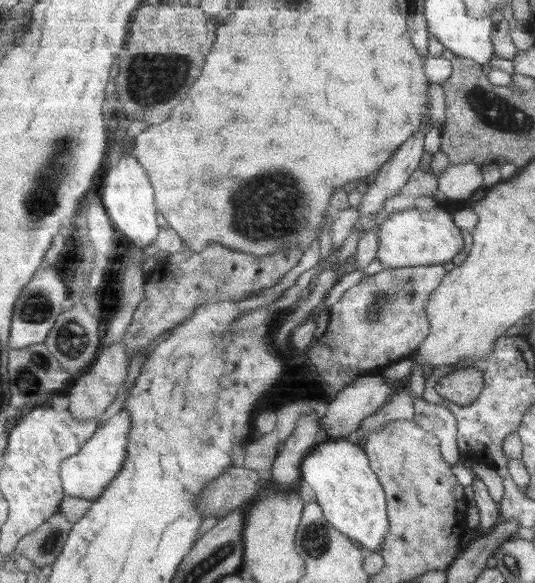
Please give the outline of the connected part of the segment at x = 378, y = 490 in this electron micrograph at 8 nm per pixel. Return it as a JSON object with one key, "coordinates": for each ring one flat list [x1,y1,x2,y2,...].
{"coordinates":[[348,438,322,442,306,456,306,460,302,463,302,480,311,485,317,503,324,510,324,515,338,531,359,542,366,552,382,552,382,545,386,542,391,528,386,490,370,465,366,450,361,445,349,442]]}

